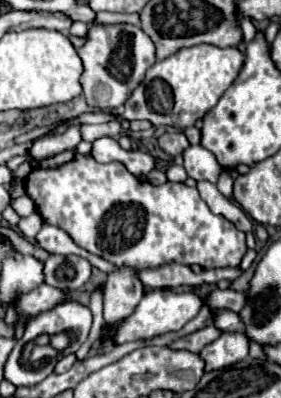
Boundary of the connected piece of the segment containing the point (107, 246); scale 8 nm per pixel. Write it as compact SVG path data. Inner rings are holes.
M78 156L74 162L60 168L38 168L28 174L26 192L32 198L36 212L42 216L44 224L62 228L68 232L74 244L116 266L158 268L162 264L178 262L186 266L198 264L202 268L236 268L246 254L244 232L236 230L236 226L224 216L212 214L196 188L172 182L152 186L150 182L130 174L120 162L98 164L92 156Z

